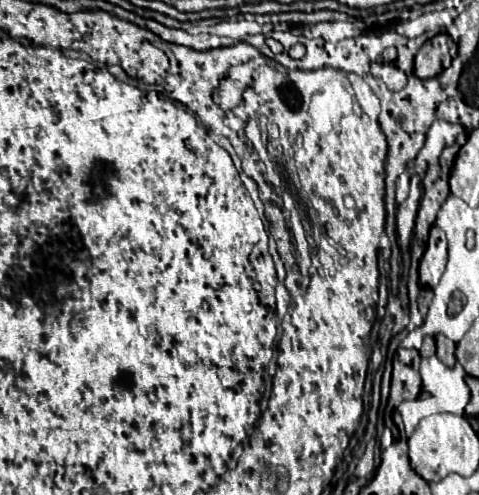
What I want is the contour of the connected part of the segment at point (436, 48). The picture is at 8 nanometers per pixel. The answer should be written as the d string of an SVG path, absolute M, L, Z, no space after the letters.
M437 34L431 40L427 40L417 52L413 72L417 78L427 80L427 78L435 78L441 70L449 66L451 66L451 56L447 46L447 34Z

